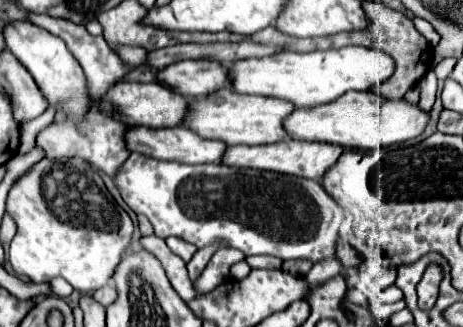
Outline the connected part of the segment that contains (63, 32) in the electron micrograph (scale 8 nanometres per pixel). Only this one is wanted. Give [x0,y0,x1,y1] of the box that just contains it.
[29,16,133,102]

